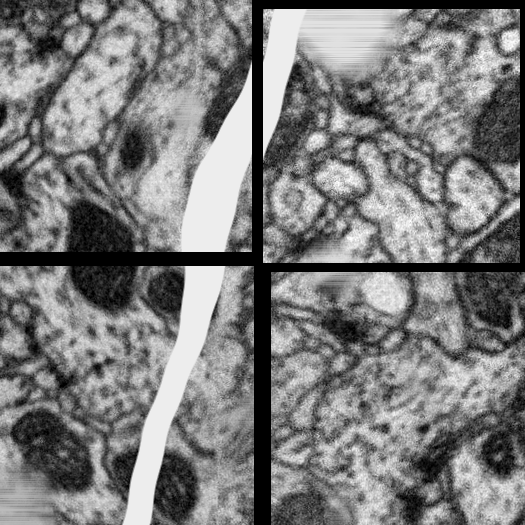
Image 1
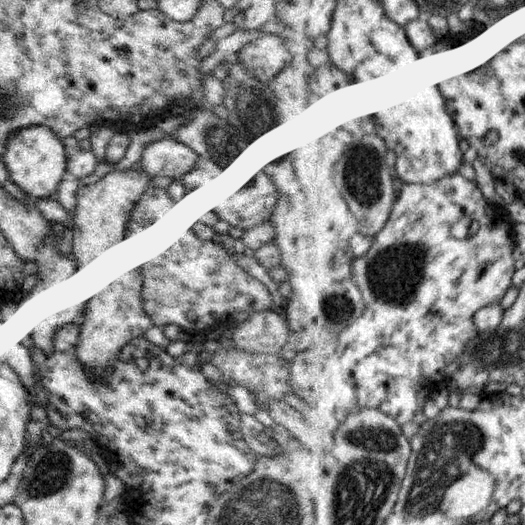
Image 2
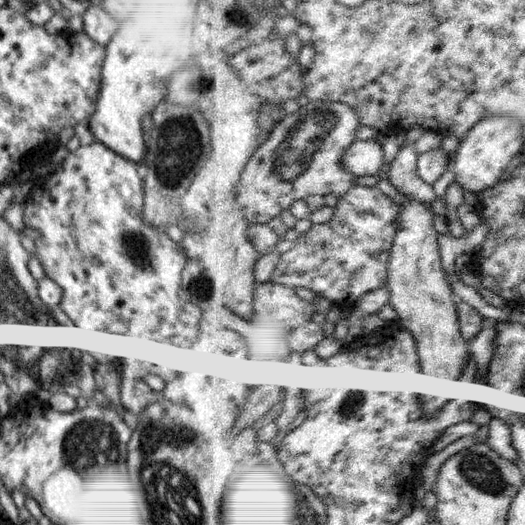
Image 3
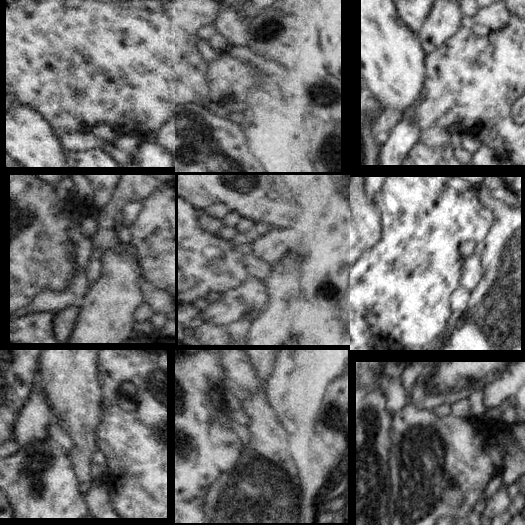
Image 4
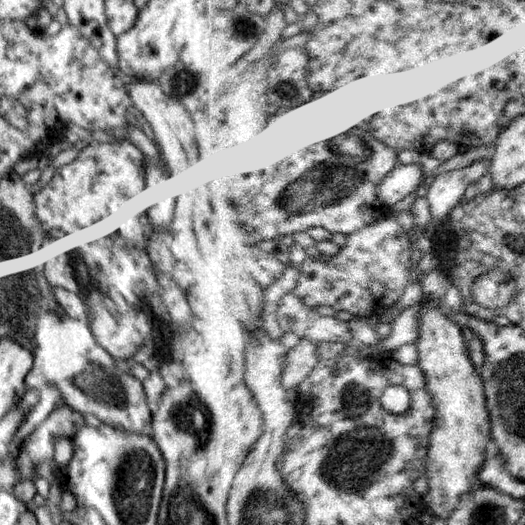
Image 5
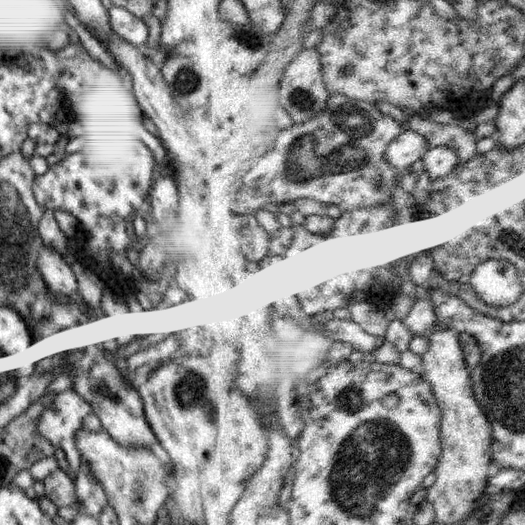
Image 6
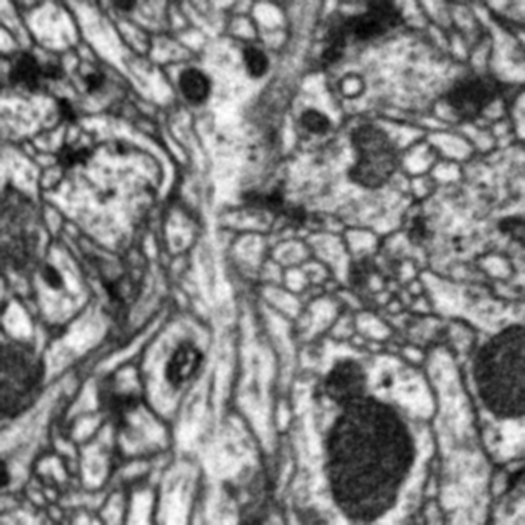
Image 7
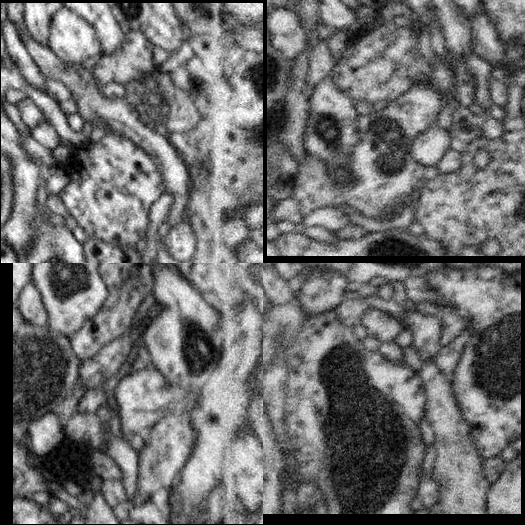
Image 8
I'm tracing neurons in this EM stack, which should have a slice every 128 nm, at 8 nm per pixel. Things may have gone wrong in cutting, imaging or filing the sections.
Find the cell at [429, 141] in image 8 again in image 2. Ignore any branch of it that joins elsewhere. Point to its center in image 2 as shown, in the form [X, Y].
[167, 159]

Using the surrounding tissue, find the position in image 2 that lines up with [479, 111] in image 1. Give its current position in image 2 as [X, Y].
[45, 91]

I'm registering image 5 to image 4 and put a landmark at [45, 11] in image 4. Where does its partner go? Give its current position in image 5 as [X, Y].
[481, 10]

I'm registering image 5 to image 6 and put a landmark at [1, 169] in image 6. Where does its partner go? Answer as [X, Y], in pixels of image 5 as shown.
[4, 179]

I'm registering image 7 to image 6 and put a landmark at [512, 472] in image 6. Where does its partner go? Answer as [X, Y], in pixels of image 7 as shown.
[509, 461]

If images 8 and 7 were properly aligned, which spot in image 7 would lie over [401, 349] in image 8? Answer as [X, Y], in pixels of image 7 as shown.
[406, 360]

